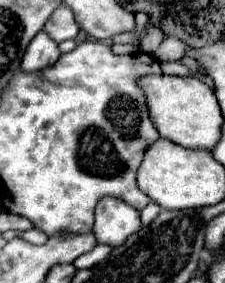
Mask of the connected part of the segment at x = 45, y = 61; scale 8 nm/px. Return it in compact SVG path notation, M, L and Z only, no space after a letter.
M40 32L30 42L20 68L22 68L22 72L40 72L40 70L52 66L60 58L60 54L62 52L58 50L58 44L46 32Z

